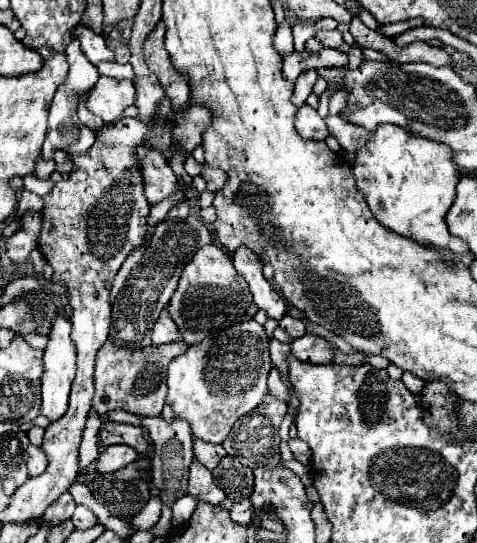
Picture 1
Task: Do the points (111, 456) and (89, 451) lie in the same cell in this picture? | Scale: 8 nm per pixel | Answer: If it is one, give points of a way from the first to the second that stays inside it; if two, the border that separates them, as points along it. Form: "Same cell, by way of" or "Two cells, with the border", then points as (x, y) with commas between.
Two cells, with the border (93, 465), (95, 460), (97, 460), (97, 458), (99, 457), (99, 454), (101, 454), (101, 450)

